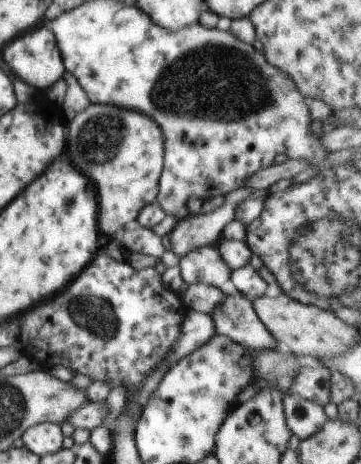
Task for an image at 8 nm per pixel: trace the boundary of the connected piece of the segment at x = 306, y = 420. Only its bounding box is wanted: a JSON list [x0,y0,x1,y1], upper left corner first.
[283,392,332,440]

